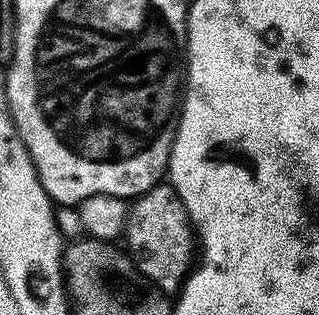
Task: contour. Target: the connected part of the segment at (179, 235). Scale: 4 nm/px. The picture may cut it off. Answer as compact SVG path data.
M158 184L140 195L128 207L123 242L133 265L147 281L158 286L164 294L173 296L181 289L189 271L195 265L195 231L185 205L177 198L172 185Z

